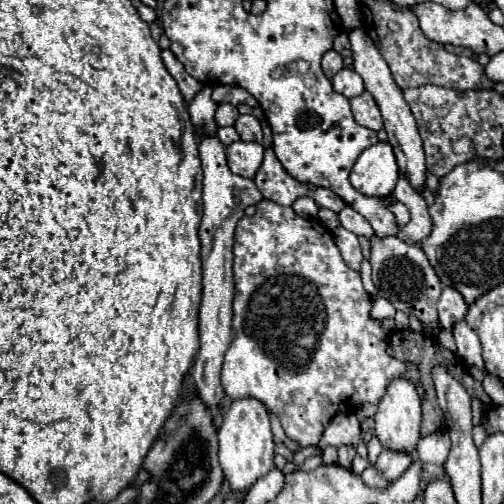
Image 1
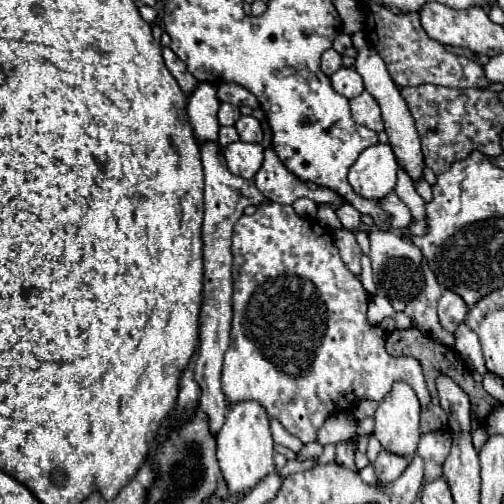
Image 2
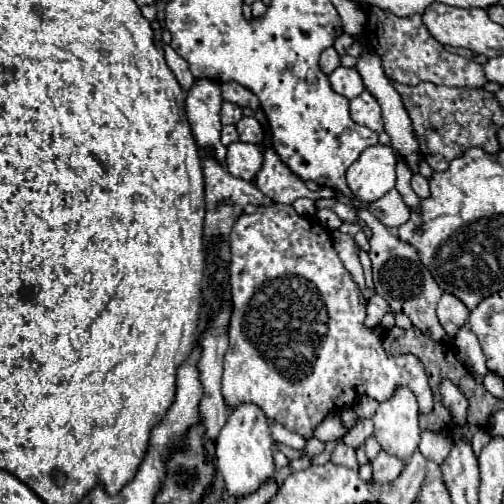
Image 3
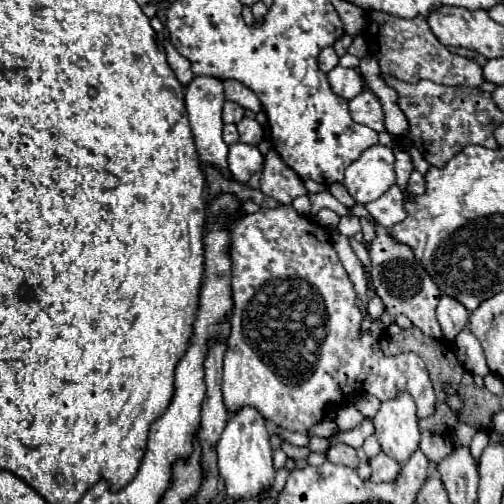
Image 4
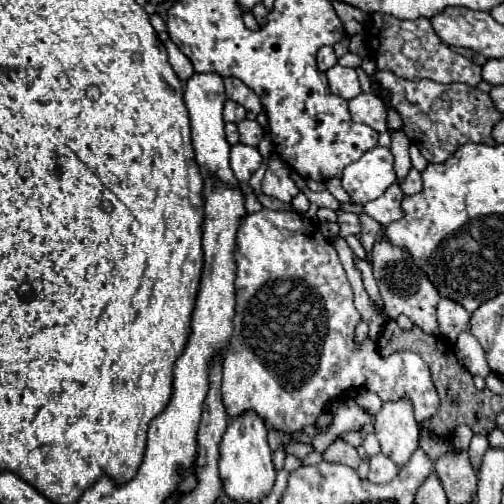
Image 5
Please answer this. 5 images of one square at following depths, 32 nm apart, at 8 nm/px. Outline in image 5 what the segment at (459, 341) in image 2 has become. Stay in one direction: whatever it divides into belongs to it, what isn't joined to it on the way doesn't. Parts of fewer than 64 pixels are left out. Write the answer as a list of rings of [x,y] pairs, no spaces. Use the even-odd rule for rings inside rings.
[[[464,330],[460,336],[458,336],[458,342],[456,342],[456,352],[458,352],[458,362],[462,368],[466,368],[470,374],[478,374],[482,378],[486,378],[490,374],[490,368],[488,368],[488,362],[486,362],[486,356],[484,356],[484,350],[480,346],[480,342],[470,334],[470,330]]]

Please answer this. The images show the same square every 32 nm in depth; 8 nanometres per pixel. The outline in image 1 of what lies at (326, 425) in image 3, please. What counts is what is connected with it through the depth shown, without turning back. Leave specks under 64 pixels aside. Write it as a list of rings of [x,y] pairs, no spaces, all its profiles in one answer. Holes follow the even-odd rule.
[[[337,414],[333,418],[321,436],[319,446],[324,449],[327,446],[358,446],[362,440],[360,422],[354,414]]]

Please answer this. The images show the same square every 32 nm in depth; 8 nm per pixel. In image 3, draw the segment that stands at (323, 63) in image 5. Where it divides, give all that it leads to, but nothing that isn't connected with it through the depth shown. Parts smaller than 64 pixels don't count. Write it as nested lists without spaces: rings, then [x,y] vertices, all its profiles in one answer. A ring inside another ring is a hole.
[[[326,48],[322,54],[320,54],[320,70],[324,74],[330,74],[334,68],[340,66],[340,56],[336,54],[334,48]]]

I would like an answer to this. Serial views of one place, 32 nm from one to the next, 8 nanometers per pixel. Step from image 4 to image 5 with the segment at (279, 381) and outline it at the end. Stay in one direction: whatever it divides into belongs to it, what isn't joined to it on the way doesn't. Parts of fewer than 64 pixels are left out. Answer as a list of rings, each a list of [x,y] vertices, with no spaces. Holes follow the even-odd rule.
[[[264,208],[250,214],[238,230],[236,262],[238,304],[234,316],[234,334],[222,362],[222,402],[230,418],[238,418],[246,410],[252,410],[266,424],[278,430],[300,432],[304,426],[316,422],[330,398],[340,398],[348,390],[358,388],[376,392],[384,402],[408,398],[414,406],[418,424],[438,412],[440,398],[432,382],[430,368],[416,352],[406,350],[406,356],[382,358],[380,352],[376,352],[376,342],[370,338],[360,346],[360,350],[356,348],[354,328],[360,322],[360,314],[354,308],[354,294],[334,246],[316,224],[304,224],[296,212],[284,210]]]

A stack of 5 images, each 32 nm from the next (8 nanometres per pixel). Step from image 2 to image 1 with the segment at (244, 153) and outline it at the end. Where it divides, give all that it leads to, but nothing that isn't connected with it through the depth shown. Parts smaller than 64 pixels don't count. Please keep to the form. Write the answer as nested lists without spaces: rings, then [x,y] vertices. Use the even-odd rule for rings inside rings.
[[[232,142],[226,148],[226,160],[228,168],[232,174],[244,176],[244,178],[254,178],[262,164],[262,152],[264,148],[258,142]]]

